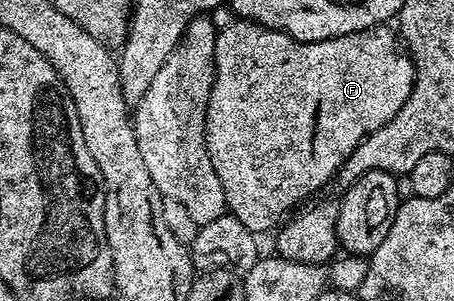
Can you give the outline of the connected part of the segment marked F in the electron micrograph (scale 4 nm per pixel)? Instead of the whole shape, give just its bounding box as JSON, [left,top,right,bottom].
[207,18,415,233]

